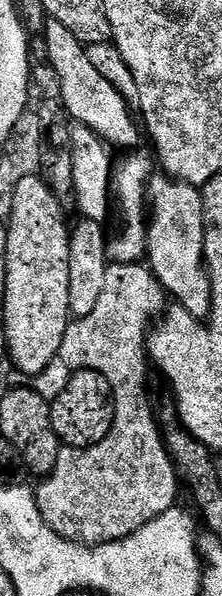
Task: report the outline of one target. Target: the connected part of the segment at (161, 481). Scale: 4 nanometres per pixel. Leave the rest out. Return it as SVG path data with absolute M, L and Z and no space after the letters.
M143 262L112 263L106 269L106 286L102 289L102 298L98 300L98 305L94 308L94 313L90 313L84 319L76 319L75 321L69 322L68 328L66 329L66 337L62 337L62 349L58 356L59 359L66 361L66 365L72 368L73 371L85 370L102 373L102 377L106 377L106 381L110 381L110 389L114 393L114 401L116 402L114 425L110 429L108 436L101 443L93 447L61 446L60 452L58 453L58 465L54 467L51 475L39 480L40 488L37 486L34 491L36 504L46 521L46 525L50 525L50 529L54 529L54 533L58 533L63 539L69 539L72 543L95 545L98 543L113 543L119 539L125 539L133 535L138 529L142 529L142 525L150 525L150 521L162 517L162 513L166 513L171 507L177 506L176 483L178 487L178 472L176 470L176 464L172 462L172 455L168 451L168 446L164 443L161 424L158 422L158 419L156 423L156 415L152 412L152 399L148 396L148 367L150 371L150 356L147 349L148 336L154 320L165 310L166 302L164 303L164 299L166 300L164 287L156 280L156 274L152 272L151 267L145 265Z

